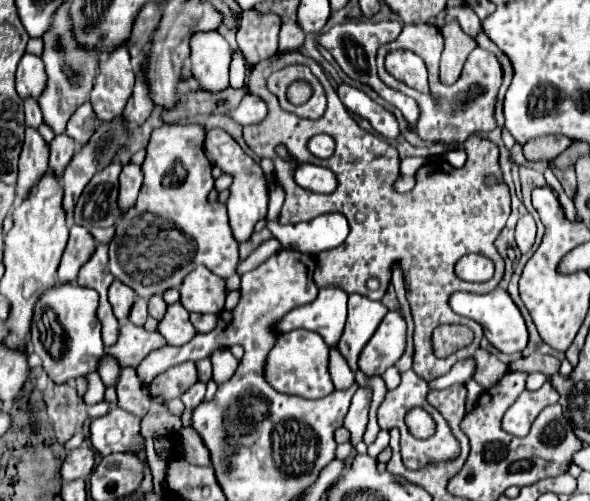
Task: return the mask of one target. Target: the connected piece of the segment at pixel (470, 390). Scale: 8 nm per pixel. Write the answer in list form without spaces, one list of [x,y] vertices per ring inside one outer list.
[[[470,380],[465,387],[467,389],[466,414],[468,414],[474,409],[472,406],[475,406],[478,397],[484,392],[484,389],[474,380]]]

